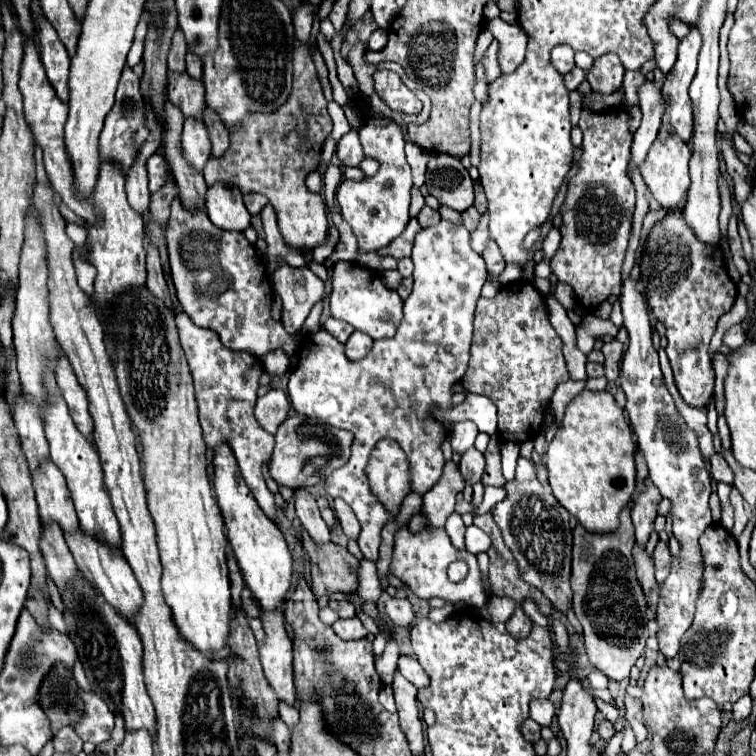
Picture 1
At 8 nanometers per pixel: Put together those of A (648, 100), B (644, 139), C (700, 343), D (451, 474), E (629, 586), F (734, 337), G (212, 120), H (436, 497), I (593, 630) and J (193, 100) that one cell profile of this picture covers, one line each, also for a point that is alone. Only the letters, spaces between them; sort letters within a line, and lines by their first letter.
A B
C
D H
E I
F
G
J

